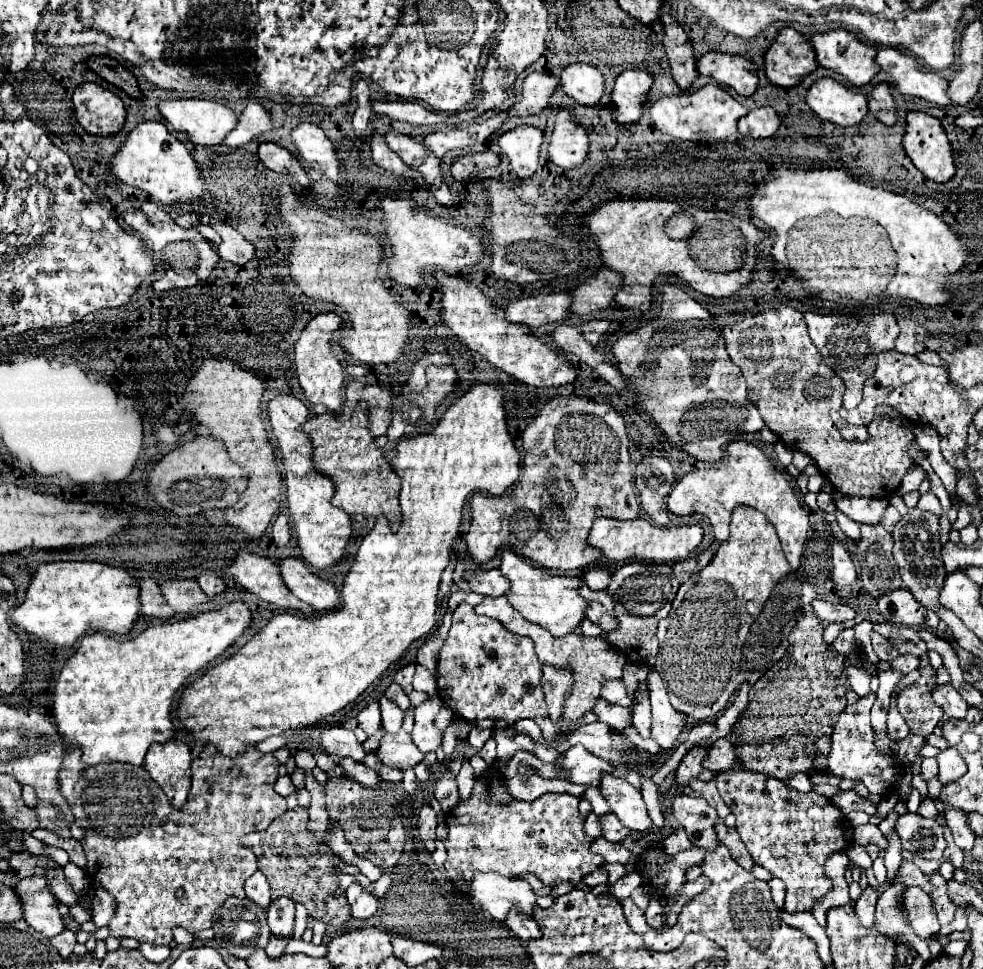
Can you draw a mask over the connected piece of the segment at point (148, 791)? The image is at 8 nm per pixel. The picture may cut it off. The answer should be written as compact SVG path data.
M206 744L192 762L192 788L188 800L176 810L144 766L116 764L112 768L92 768L82 763L79 747L68 748L58 772L60 792L74 814L74 822L84 830L82 846L88 858L84 866L86 876L92 880L94 888L108 892L116 902L114 918L108 924L110 936L128 936L152 946L164 946L172 942L174 928L184 928L188 932L210 928L212 914L220 902L228 896L244 898L244 880L256 872L258 860L240 838L268 828L276 816L286 812L286 800L274 792L276 778L278 760L272 754L262 754L252 748L240 754L240 758L224 758L216 746Z

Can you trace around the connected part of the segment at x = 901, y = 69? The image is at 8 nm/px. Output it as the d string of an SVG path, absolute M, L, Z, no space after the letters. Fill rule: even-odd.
M882 48L878 50L874 62L880 66L882 72L888 72L892 76L892 86L896 92L906 96L918 96L940 106L952 104L946 94L948 82L936 72L924 68L914 56L896 48Z

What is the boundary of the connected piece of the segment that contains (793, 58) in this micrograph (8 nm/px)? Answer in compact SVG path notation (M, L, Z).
M782 28L764 52L766 78L776 86L796 86L802 76L816 70L814 50L806 36L794 28Z

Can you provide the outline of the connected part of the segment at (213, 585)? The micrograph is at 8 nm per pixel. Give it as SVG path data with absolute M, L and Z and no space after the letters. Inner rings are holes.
M202 570L200 576L198 576L198 584L208 596L216 596L216 594L226 590L224 580L220 576L216 576L212 570Z

